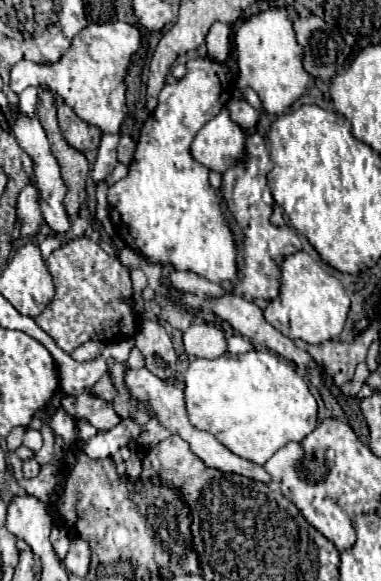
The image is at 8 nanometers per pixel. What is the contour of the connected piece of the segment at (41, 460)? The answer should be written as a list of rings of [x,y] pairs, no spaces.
[[[42,426],[42,438],[44,438],[44,446],[40,452],[36,452],[34,460],[38,464],[50,464],[54,460],[54,432],[50,426]]]

